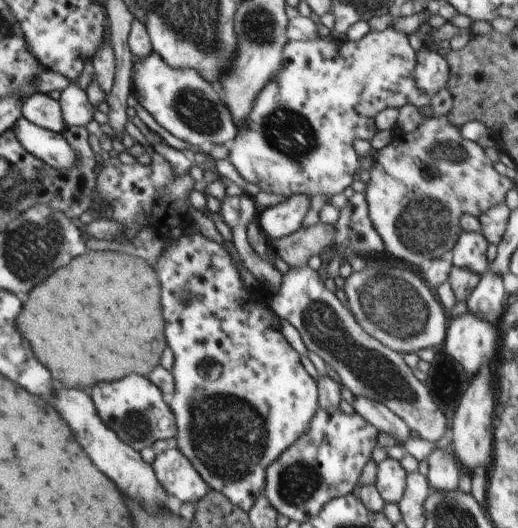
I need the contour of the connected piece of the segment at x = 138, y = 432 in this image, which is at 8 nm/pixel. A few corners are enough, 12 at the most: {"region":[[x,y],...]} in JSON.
{"region":[[147,377],[96,383],[101,421],[137,452],[175,441],[174,412]]}

